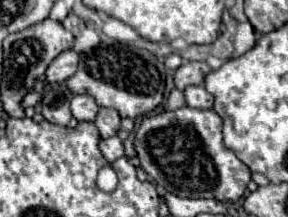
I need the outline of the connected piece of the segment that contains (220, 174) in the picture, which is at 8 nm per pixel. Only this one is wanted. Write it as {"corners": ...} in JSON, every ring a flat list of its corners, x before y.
{"corners":[[182,107,154,117,144,117,134,147,138,151,140,167,150,175,150,179,178,197,238,201,250,181,250,169,222,143,222,119,216,111]]}

